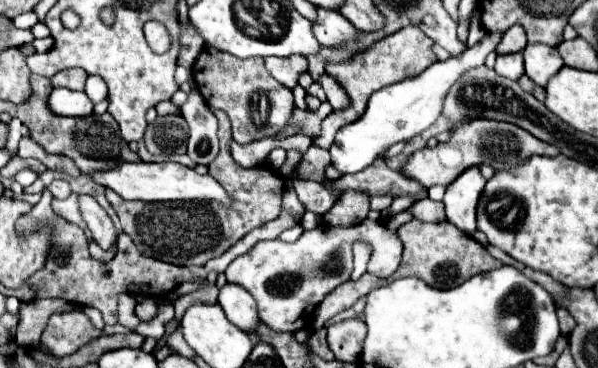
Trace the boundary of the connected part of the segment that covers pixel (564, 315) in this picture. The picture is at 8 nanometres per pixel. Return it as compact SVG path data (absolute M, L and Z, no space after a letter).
M560 307L558 309L558 319L560 319L560 331L562 331L562 335L570 335L570 331L574 329L574 317Z

